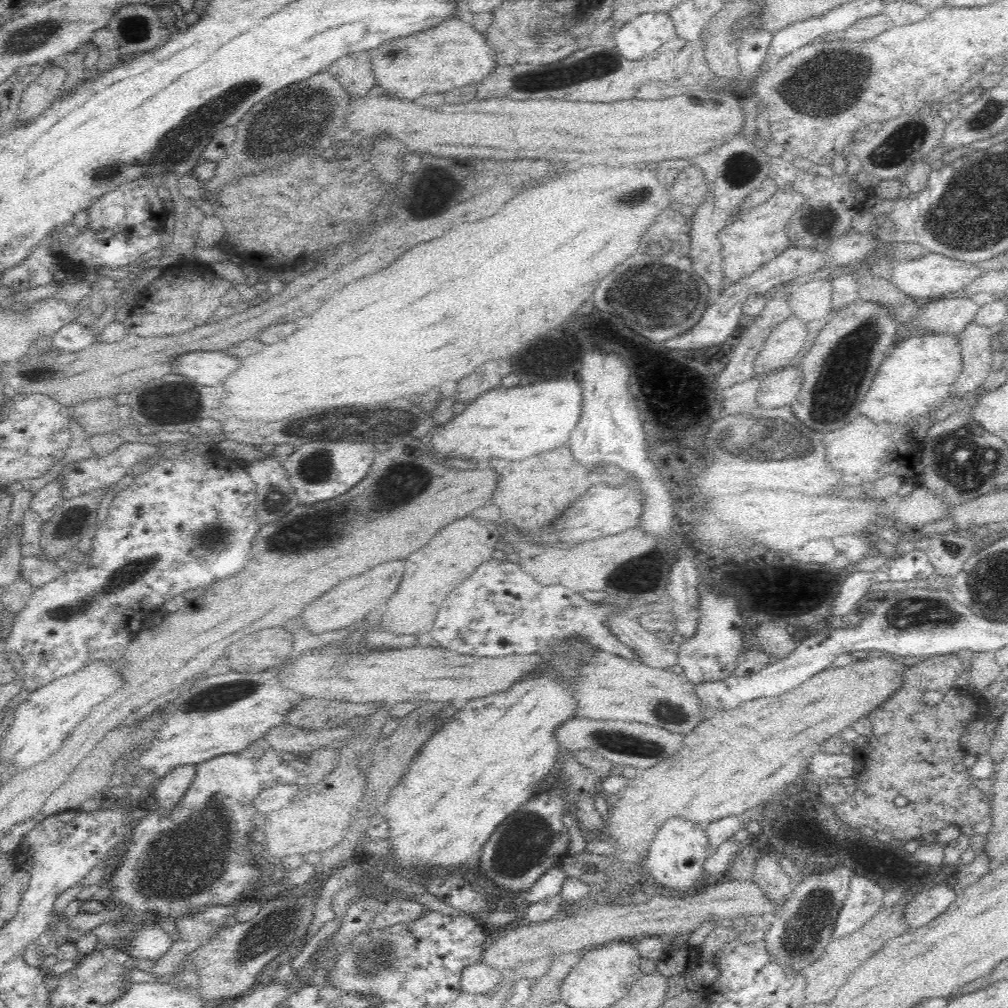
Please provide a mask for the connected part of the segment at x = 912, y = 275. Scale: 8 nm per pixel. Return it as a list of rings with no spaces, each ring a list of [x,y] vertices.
[[[928,254],[928,256],[924,256],[924,258],[920,258],[920,260],[910,260],[910,262],[898,262],[892,271],[884,271],[884,272],[892,272],[890,276],[887,276],[892,282],[892,284],[896,284],[902,292],[906,292],[906,294],[910,294],[910,296],[920,296],[920,298],[928,298],[928,296],[940,296],[940,294],[948,294],[948,292],[956,292],[959,291],[964,286],[968,286],[968,284],[972,284],[980,274],[984,274],[984,270],[980,270],[980,268],[976,268],[976,266],[972,266],[974,263],[969,263],[962,260],[956,260],[952,258],[946,258],[946,256],[942,256],[942,254]]]

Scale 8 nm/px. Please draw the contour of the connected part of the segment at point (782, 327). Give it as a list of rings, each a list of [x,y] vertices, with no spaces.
[[[790,316],[786,322],[778,324],[766,339],[758,358],[754,360],[754,375],[762,378],[766,372],[780,370],[786,366],[804,346],[806,324],[802,318]]]

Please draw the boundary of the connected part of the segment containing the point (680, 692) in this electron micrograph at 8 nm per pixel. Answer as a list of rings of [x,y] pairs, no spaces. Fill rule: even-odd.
[[[600,652],[600,656],[592,660],[592,664],[586,662],[584,666],[580,666],[580,674],[582,692],[574,694],[574,700],[578,702],[578,716],[586,716],[592,720],[641,722],[685,735],[713,713],[709,708],[701,706],[694,684],[680,680],[678,674],[670,669],[653,668],[622,656]],[[620,670],[624,670],[624,678],[620,678]]]

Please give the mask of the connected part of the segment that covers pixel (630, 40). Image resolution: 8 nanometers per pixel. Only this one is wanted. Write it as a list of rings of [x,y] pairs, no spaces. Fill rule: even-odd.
[[[647,12],[624,23],[613,32],[616,51],[628,60],[640,60],[676,37],[668,12]]]

